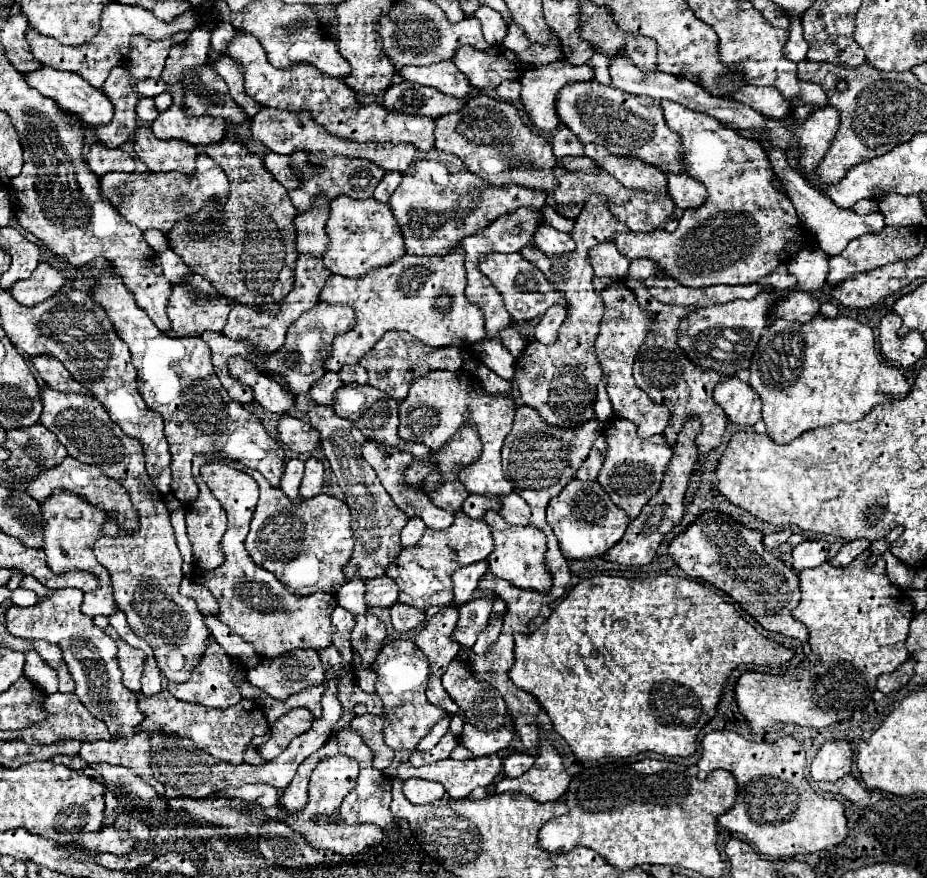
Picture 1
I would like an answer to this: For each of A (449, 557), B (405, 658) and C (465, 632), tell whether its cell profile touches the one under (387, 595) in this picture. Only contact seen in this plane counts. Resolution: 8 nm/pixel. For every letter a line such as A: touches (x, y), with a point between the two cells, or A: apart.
A: touches (396, 584)
B: apart
C: apart

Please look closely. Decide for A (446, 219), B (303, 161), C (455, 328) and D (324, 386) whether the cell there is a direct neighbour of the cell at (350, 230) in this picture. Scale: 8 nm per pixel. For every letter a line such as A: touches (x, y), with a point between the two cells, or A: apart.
A: touches (399, 226)
B: touches (350, 197)
C: touches (368, 273)
D: apart

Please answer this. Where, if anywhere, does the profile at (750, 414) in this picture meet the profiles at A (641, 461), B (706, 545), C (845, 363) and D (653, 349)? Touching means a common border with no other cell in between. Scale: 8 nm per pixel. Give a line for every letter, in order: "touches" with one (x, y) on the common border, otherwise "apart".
A: apart
B: apart
C: touches (759, 396)
D: touches (718, 403)

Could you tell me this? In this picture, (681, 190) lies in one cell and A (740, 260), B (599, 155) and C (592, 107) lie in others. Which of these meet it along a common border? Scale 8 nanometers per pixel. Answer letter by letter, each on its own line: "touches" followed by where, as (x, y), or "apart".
A: touches (701, 184)
B: touches (667, 183)
C: touches (674, 171)

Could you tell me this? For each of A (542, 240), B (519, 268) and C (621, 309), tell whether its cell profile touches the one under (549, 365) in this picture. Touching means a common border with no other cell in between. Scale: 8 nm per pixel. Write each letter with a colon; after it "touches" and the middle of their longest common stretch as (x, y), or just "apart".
A: touches (558, 254)
B: touches (544, 276)
C: touches (598, 334)

